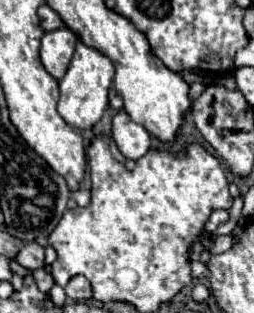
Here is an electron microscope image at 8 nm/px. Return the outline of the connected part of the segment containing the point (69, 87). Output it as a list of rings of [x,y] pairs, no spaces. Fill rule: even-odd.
[[[80,40],[76,44],[76,52],[72,56],[70,68],[68,68],[66,76],[60,80],[60,100],[58,100],[60,116],[68,124],[72,124],[80,130],[94,126],[102,118],[102,114],[108,106],[108,90],[112,86],[112,78],[114,78],[114,64],[102,52],[98,52],[92,46],[86,46]]]

